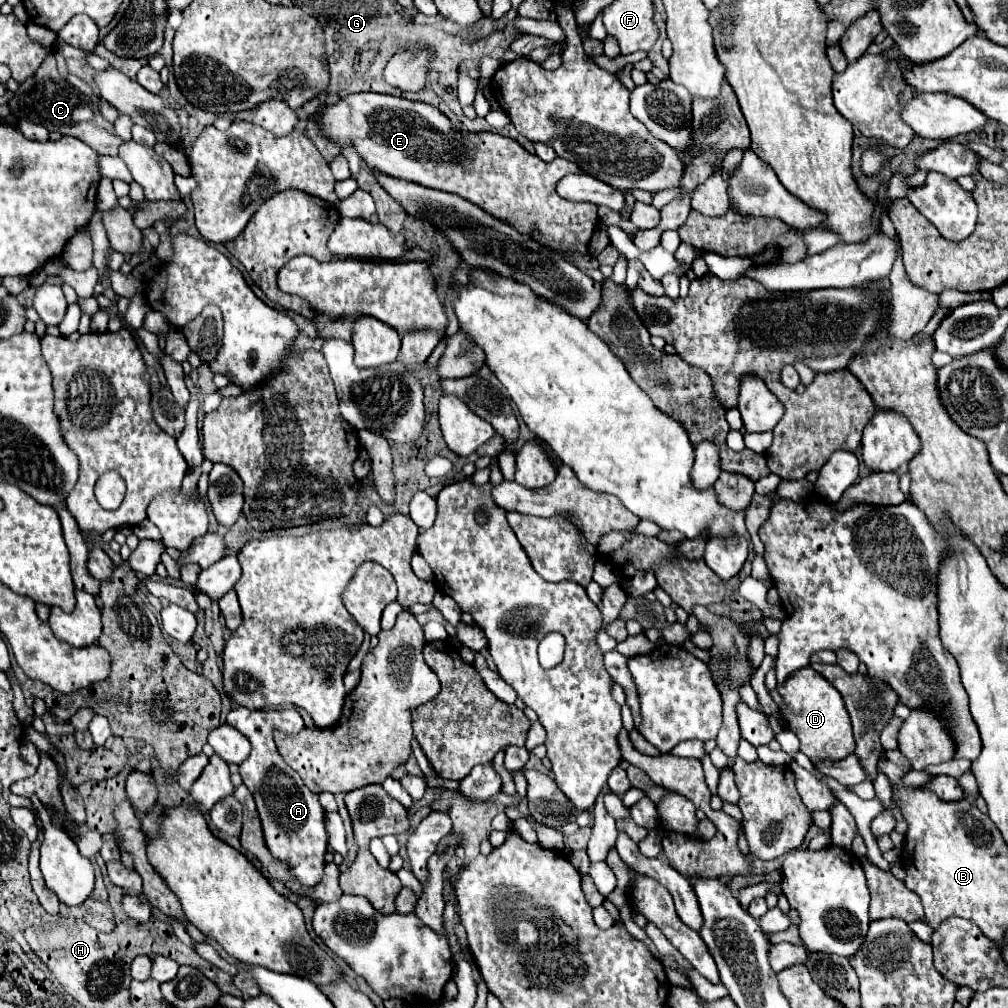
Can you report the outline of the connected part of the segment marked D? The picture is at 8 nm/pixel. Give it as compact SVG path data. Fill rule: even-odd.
M810 666L798 670L778 686L788 710L784 714L784 726L790 728L800 738L800 752L804 752L812 762L816 760L842 760L854 752L852 726L848 720L848 712L844 708L842 696Z

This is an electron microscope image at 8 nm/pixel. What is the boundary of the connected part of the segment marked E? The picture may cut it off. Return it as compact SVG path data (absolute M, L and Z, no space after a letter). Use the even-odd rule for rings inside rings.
M360 92L340 98L336 104L328 104L320 108L320 114L316 118L324 138L334 142L340 152L346 146L352 146L360 160L386 176L412 180L426 188L436 188L444 192L458 194L476 206L488 210L488 214L508 220L518 232L524 232L538 240L540 244L548 248L556 248L560 252L566 250L578 250L586 252L588 242L598 226L598 206L592 202L570 202L558 196L556 184L560 178L564 178L570 172L580 172L580 168L574 162L568 162L564 158L554 158L552 162L542 162L536 154L528 154L516 140L498 136L498 134L468 134L462 136L450 120L436 110L430 104L412 102L388 94L376 94L376 92Z

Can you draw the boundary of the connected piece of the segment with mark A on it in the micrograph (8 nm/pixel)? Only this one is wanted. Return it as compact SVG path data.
M234 708L226 716L226 724L238 728L238 732L242 732L252 744L250 756L240 764L240 776L256 800L266 848L276 860L288 864L292 878L302 888L312 888L320 884L320 880L324 878L324 864L326 864L324 854L328 850L328 834L324 820L326 814L324 808L320 806L318 794L308 790L306 784L300 780L300 776L280 758L280 752L274 742L276 730L288 736L298 734L304 728L302 716L294 708L290 710Z

